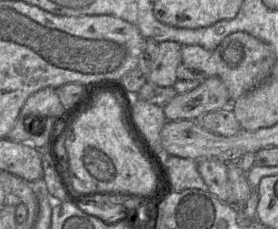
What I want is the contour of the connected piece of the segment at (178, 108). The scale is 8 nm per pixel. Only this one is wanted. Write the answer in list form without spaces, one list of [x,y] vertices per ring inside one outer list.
[[[209,77],[195,89],[177,94],[162,107],[168,121],[194,120],[208,112],[230,107],[230,96],[219,78]]]

